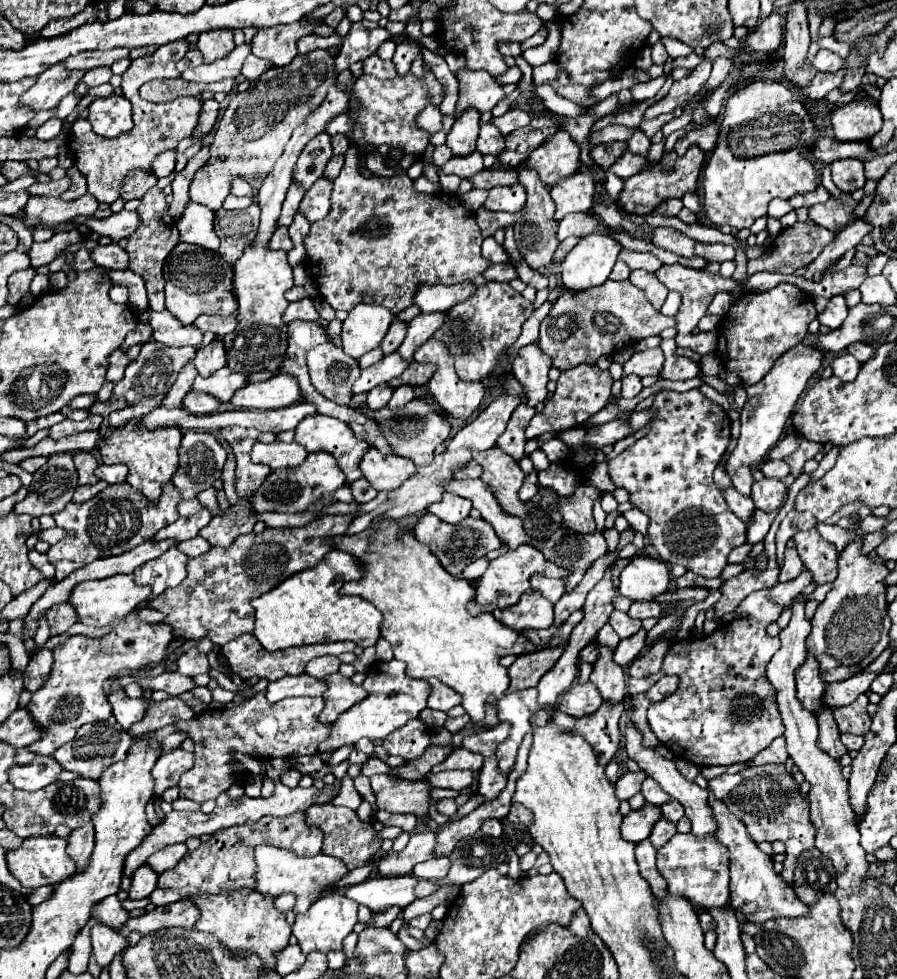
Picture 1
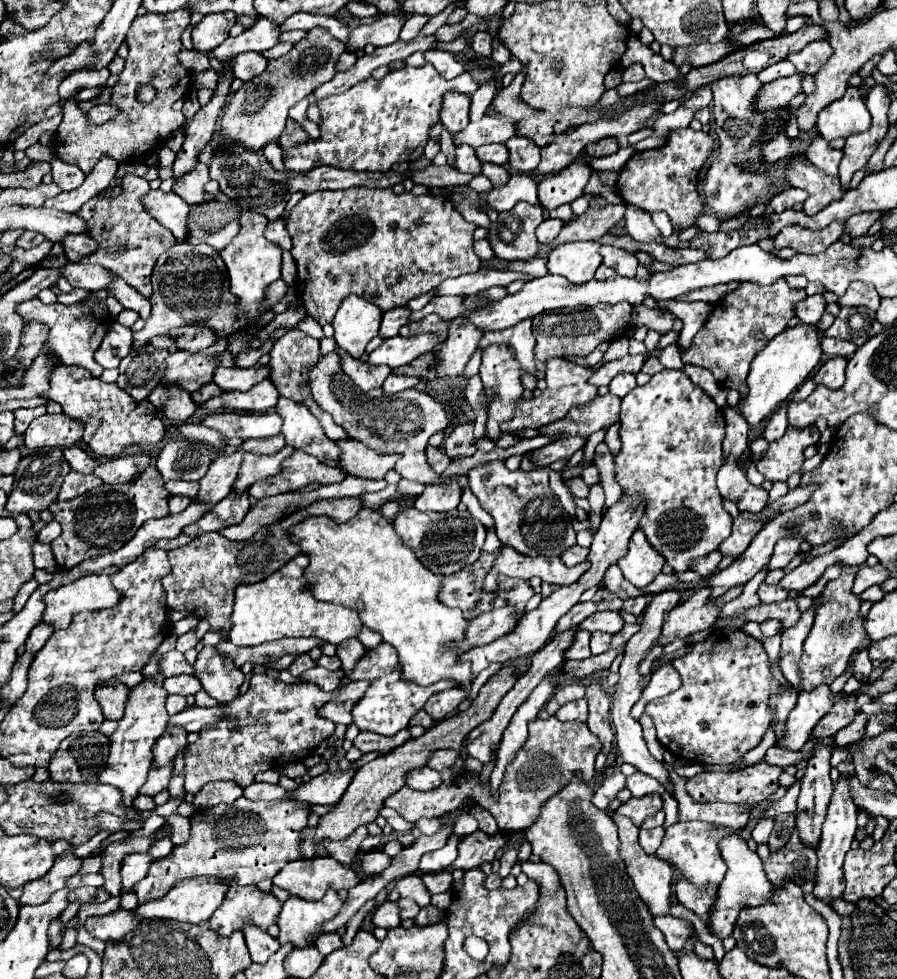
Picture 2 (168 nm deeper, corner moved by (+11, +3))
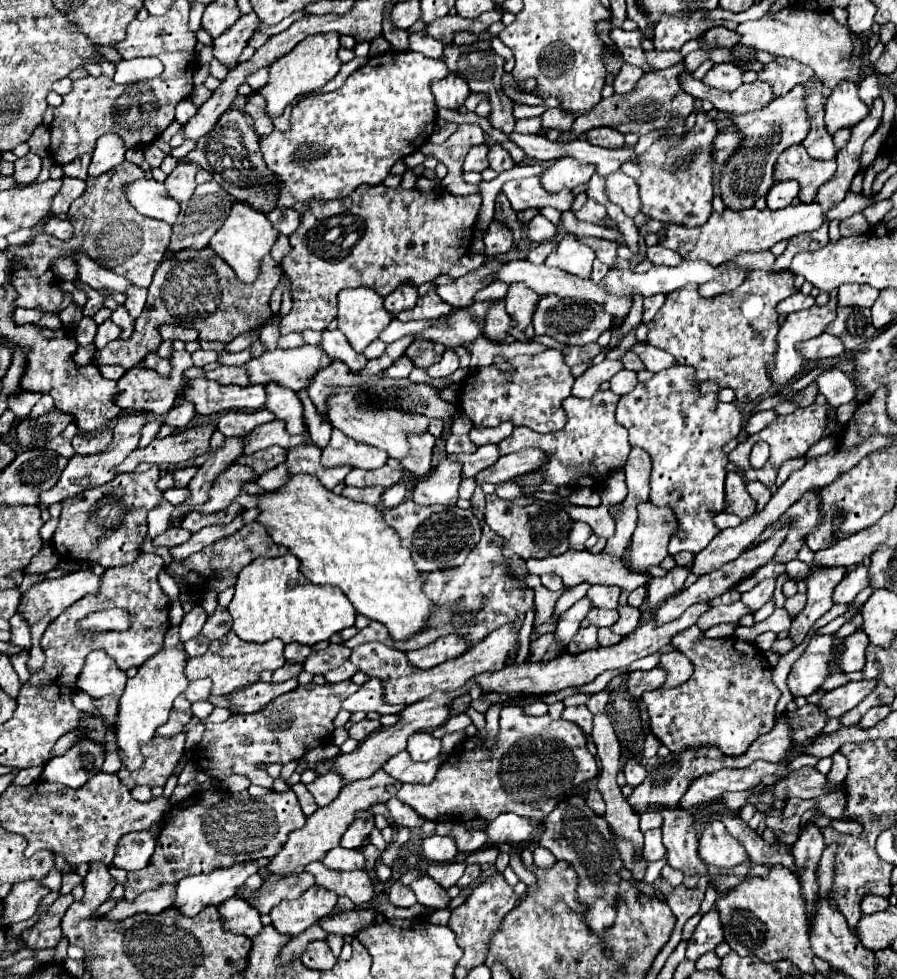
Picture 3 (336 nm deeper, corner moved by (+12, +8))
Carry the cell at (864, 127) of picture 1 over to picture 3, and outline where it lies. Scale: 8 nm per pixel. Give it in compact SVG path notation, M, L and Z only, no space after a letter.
M844 79L832 89L832 95L824 105L826 131L836 133L838 129L854 127L868 115L868 111L868 105L858 97L856 83Z

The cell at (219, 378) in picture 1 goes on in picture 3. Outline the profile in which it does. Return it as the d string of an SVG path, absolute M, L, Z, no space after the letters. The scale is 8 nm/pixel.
M298 347L298 349L276 349L272 353L264 353L254 357L244 365L248 371L250 385L256 383L276 383L280 387L288 387L292 391L300 391L308 387L314 373L330 363L330 357L320 347Z

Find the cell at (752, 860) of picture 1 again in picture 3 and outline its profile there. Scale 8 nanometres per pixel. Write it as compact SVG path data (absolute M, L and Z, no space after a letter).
M710 909L708 913L702 915L698 927L694 929L692 937L688 939L686 959L696 961L700 955L704 955L706 951L712 951L722 941L724 941L724 929L720 927L718 911L716 909Z

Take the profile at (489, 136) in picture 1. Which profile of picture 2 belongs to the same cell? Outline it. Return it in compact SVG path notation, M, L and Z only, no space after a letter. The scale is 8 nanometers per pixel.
M485 144L485 146L477 148L475 152L481 162L491 162L491 164L503 166L509 160L509 150L505 144Z

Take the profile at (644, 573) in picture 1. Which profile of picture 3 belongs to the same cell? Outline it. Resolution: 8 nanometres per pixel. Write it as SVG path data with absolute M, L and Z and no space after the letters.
M650 501L638 509L638 527L630 541L630 561L634 571L646 571L660 565L668 555L668 541L676 533L676 519L666 507L656 507Z

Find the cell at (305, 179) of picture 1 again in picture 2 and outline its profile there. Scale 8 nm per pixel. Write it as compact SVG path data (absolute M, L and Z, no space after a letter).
M288 117L286 127L279 137L279 143L283 150L289 150L289 148L295 148L297 144L301 144L301 140L305 140L307 132L297 124L293 122L293 118Z

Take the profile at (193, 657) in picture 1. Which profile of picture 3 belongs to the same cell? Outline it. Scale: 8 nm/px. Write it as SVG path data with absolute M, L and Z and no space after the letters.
M194 607L190 613L186 613L184 621L180 623L180 641L186 643L188 639L194 639L206 623L206 613L202 607Z

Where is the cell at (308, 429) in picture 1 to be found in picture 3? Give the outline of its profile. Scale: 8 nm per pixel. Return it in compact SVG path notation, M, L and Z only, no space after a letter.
M274 383L266 385L268 401L266 409L276 415L276 419L286 423L286 431L292 435L306 435L308 427L302 419L302 401L294 391L278 387Z

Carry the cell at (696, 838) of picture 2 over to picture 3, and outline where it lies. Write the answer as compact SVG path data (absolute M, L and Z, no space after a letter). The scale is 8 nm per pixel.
M702 821L698 823L698 855L706 865L730 869L746 859L746 851L738 839L728 835L722 821Z

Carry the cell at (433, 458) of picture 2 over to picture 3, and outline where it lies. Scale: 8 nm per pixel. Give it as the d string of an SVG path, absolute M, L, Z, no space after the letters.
M420 433L410 437L412 451L410 455L402 461L404 469L410 471L416 477L426 477L432 471L432 447L434 447L434 437L430 433Z

